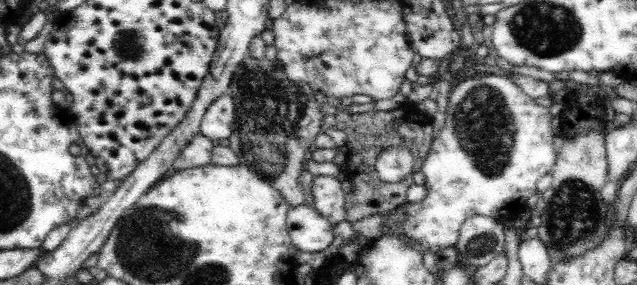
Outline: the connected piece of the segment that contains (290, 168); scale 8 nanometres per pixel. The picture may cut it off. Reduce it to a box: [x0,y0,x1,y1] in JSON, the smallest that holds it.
[229,53,326,207]

